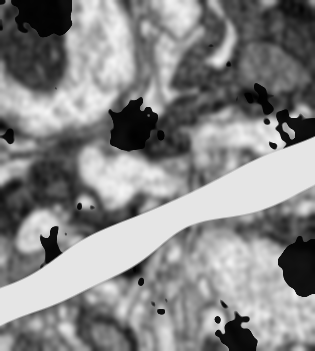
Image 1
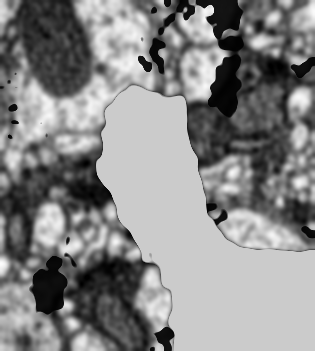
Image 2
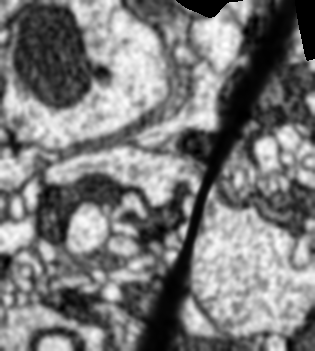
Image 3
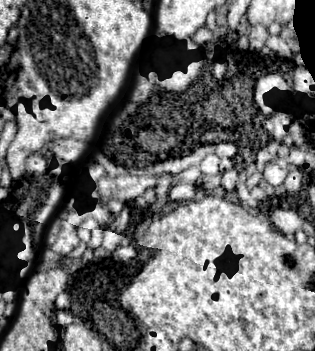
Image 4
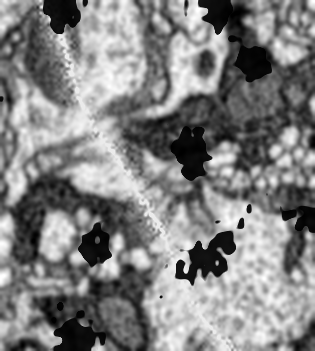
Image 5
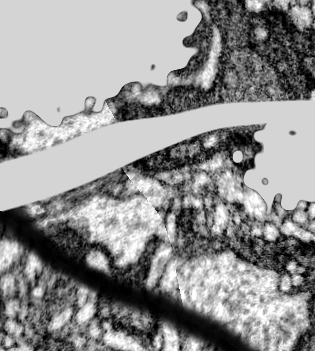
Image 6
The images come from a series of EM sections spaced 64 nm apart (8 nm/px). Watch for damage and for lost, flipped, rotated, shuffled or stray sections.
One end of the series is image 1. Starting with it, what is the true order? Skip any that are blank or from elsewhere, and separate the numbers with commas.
1, 6, 3, 5, 2, 4

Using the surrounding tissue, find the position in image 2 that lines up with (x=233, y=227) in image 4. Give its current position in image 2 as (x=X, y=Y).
(x=261, y=236)

